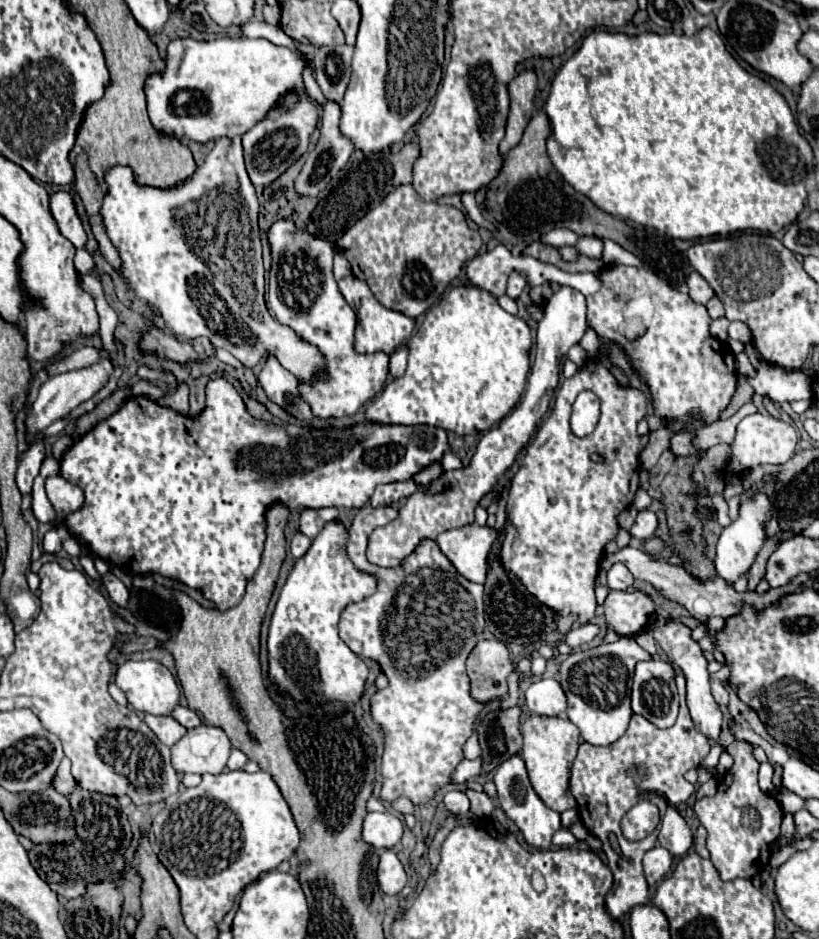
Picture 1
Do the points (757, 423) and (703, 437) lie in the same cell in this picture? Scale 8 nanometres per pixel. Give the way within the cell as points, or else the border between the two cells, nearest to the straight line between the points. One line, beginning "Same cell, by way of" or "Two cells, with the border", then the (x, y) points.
Two cells, with the border (730, 446), (731, 443), (734, 441), (738, 424), (746, 416), (755, 414), (757, 411)

